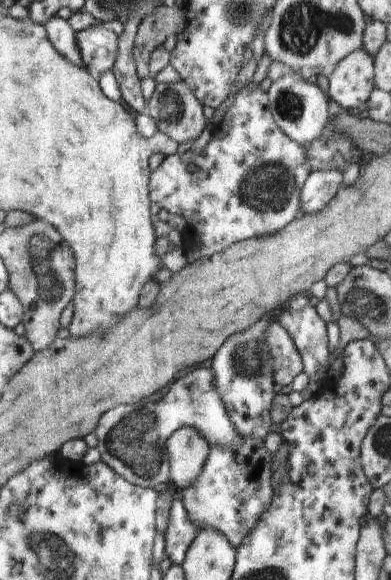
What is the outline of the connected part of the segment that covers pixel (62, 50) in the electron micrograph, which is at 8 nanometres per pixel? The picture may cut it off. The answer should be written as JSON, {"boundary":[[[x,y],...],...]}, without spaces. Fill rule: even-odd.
{"boundary":[[[52,17],[45,25],[48,40],[52,46],[72,64],[87,69],[83,64],[83,60],[77,47],[75,32],[72,30],[70,23],[58,17]]]}

